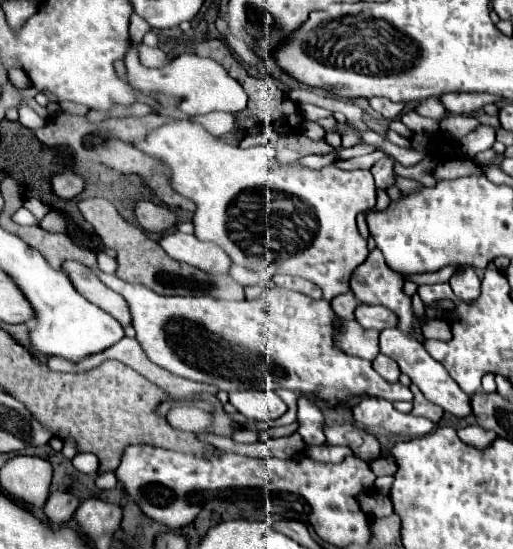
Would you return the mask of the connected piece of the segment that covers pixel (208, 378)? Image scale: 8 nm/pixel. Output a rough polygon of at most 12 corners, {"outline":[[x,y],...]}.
{"outline":[[93,273],[129,303],[171,373],[329,403],[409,401],[333,347],[323,299],[163,297]]}

